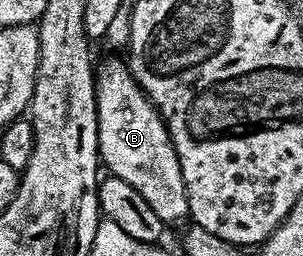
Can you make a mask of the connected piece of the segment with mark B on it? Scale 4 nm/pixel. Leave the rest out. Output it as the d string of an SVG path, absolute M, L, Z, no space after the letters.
M109 58L105 66L98 65L97 79L97 127L99 144L97 152L110 175L127 180L147 204L159 216L163 224L184 223L189 218L187 188L183 184L183 172L179 168L179 156L173 147L168 128L153 101L145 95L141 85L129 71L128 61Z

